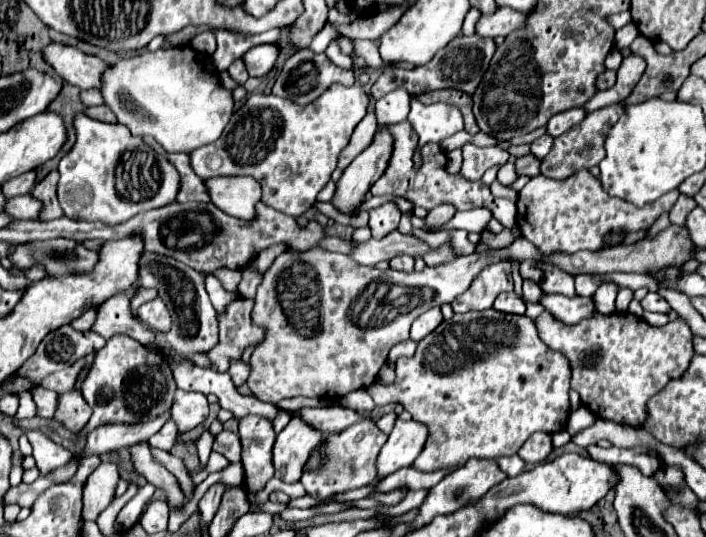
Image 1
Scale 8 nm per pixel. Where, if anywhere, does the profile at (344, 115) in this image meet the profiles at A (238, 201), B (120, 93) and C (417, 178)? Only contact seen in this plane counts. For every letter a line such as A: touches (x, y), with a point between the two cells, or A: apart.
A: touches (241, 175)
B: touches (218, 136)
C: apart

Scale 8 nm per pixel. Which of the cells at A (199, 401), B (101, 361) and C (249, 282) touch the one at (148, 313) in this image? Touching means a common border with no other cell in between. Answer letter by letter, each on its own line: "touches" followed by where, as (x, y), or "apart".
A: apart
B: apart
C: apart

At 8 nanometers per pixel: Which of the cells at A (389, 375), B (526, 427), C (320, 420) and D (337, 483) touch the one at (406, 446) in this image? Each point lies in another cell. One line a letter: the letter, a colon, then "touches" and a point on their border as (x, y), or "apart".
A: apart
B: touches (425, 439)
C: apart
D: touches (377, 456)

